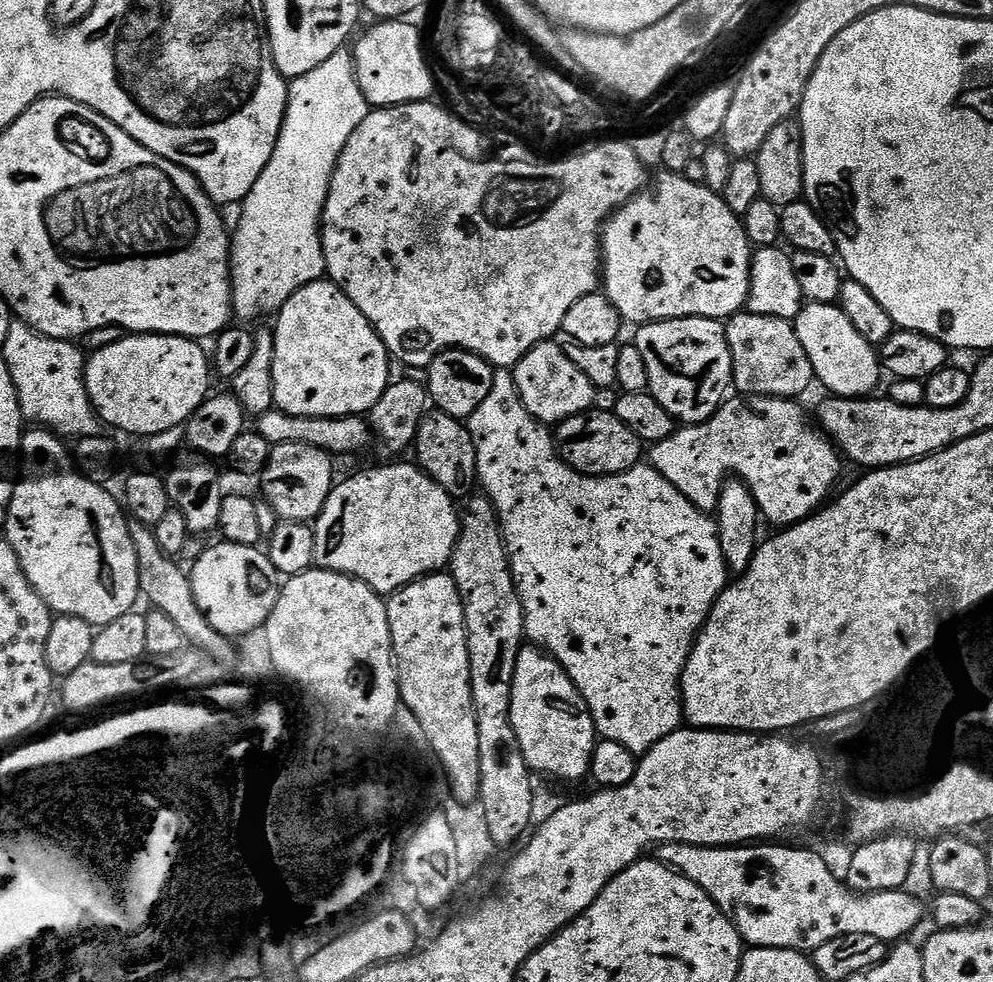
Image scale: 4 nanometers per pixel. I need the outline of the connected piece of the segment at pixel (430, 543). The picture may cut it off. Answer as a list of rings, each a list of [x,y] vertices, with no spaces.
[[[384,462],[381,468],[368,468],[365,472],[360,472],[357,476],[352,476],[349,480],[344,480],[333,487],[332,492],[326,498],[324,509],[314,521],[316,529],[316,537],[314,538],[314,558],[316,559],[315,567],[325,568],[328,572],[341,572],[347,576],[353,576],[356,580],[366,582],[366,586],[370,586],[381,594],[391,594],[397,592],[399,588],[404,588],[410,582],[420,579],[422,576],[431,576],[433,572],[439,572],[447,569],[452,562],[452,552],[456,548],[458,542],[458,534],[460,533],[460,517],[457,501],[446,490],[442,490],[442,486],[438,486],[438,482],[430,479],[415,463],[400,464],[404,462]]]

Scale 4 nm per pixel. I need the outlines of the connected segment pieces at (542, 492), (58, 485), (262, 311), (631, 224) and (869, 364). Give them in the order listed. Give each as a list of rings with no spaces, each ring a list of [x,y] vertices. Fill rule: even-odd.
[[[500,370],[493,375],[490,394],[486,394],[482,406],[474,410],[466,423],[468,432],[474,438],[479,487],[483,495],[491,500],[496,508],[496,517],[500,520],[500,532],[504,536],[504,548],[508,552],[508,565],[524,611],[525,637],[535,647],[542,648],[549,656],[553,656],[566,670],[570,682],[574,682],[578,694],[582,694],[592,721],[596,723],[596,731],[603,739],[618,742],[621,746],[626,746],[626,750],[637,754],[648,752],[658,742],[662,742],[662,738],[674,734],[685,723],[684,701],[680,698],[680,675],[684,673],[688,655],[696,645],[700,627],[706,622],[720,593],[730,583],[730,573],[722,558],[722,546],[718,542],[715,519],[709,513],[698,510],[698,506],[694,506],[694,502],[690,502],[686,494],[670,486],[670,482],[666,482],[666,478],[662,478],[662,474],[658,474],[651,463],[635,464],[630,470],[613,476],[587,476],[571,468],[556,451],[553,433],[524,408],[511,371]]]
[[[41,426],[29,427],[24,435],[21,436],[19,455],[24,456],[24,473],[21,474],[20,480],[18,476],[15,481],[12,497],[8,503],[8,517],[2,526],[2,532],[8,544],[14,546],[14,554],[18,554],[18,562],[22,562],[22,570],[26,574],[30,586],[34,586],[36,593],[48,603],[48,607],[52,609],[53,613],[82,618],[86,622],[93,624],[93,626],[109,624],[114,622],[114,618],[122,618],[122,614],[133,611],[137,607],[136,600],[141,599],[140,583],[138,582],[138,554],[134,554],[134,542],[130,538],[125,525],[123,523],[108,524],[108,492],[104,489],[107,487],[95,480],[86,480],[83,472],[74,467],[69,445],[67,448],[63,443],[67,444],[55,432]]]
[[[341,50],[339,52],[335,52],[334,54],[330,54],[330,58],[326,58],[326,62],[322,62],[322,66],[318,66],[314,70],[310,70],[310,74],[302,74],[301,76],[295,77],[288,85],[288,105],[286,106],[286,110],[284,111],[284,121],[282,122],[282,128],[280,133],[278,134],[278,142],[274,146],[274,154],[270,158],[270,162],[266,162],[266,170],[262,170],[262,174],[258,178],[258,182],[254,182],[254,190],[250,190],[250,194],[243,200],[243,202],[239,205],[238,211],[240,211],[240,221],[237,222],[236,228],[234,224],[234,231],[230,236],[230,251],[228,253],[228,277],[231,280],[231,288],[232,288],[232,310],[235,316],[235,319],[240,322],[248,322],[244,320],[256,320],[259,316],[264,316],[269,312],[269,314],[275,314],[279,312],[280,308],[283,306],[287,300],[292,297],[298,290],[302,290],[302,286],[306,286],[310,282],[314,282],[315,280],[321,279],[325,275],[324,271],[324,251],[322,250],[322,238],[320,237],[320,221],[324,219],[324,207],[326,206],[326,198],[328,197],[328,191],[330,190],[330,182],[332,181],[332,175],[334,174],[334,170],[336,169],[336,163],[338,162],[338,158],[342,154],[342,150],[346,146],[346,142],[352,137],[354,134],[354,130],[358,130],[358,126],[368,117],[370,111],[370,105],[366,97],[362,94],[362,90],[360,89],[360,83],[356,81],[356,65],[354,63],[354,56],[351,51]]]
[[[661,171],[656,185],[645,187],[636,193],[630,200],[625,200],[621,208],[616,209],[607,220],[604,221],[602,235],[600,237],[600,255],[602,257],[602,292],[608,301],[616,307],[621,321],[632,323],[632,326],[641,324],[653,324],[655,320],[677,320],[687,316],[701,316],[721,322],[737,315],[747,305],[748,291],[750,290],[750,266],[752,265],[753,245],[748,243],[748,235],[744,229],[741,217],[736,216],[726,206],[723,195],[712,192],[703,184],[695,184],[684,177],[683,174]]]
[[[805,303],[803,310],[796,315],[794,327],[806,358],[810,358],[813,377],[824,388],[829,388],[836,398],[868,398],[873,395],[876,383],[882,377],[880,358],[877,349],[854,326],[850,318],[842,314],[836,304]]]

